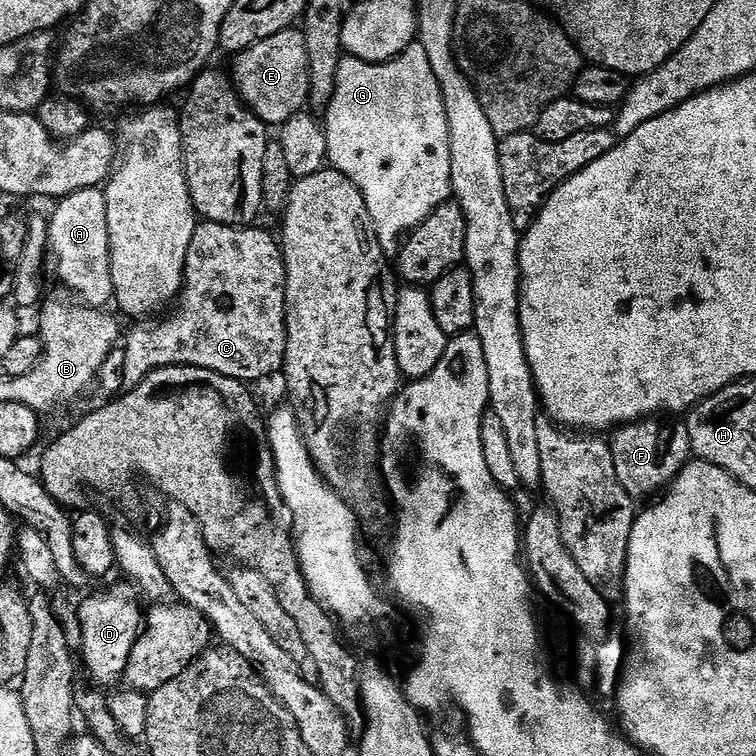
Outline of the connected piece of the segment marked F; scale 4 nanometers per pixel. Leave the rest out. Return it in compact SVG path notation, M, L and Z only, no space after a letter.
M656 422L626 424L617 427L610 436L618 482L622 482L622 490L626 490L633 498L667 489L694 456L687 423L680 422L669 432L660 432L659 426L652 423Z

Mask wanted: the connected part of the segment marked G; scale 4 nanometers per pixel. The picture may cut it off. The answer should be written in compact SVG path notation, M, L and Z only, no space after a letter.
M414 42L385 64L371 64L345 55L338 66L334 98L328 103L326 115L328 117L323 117L322 123L328 143L328 164L358 186L376 227L378 246L382 246L389 258L395 258L400 255L402 237L423 224L440 204L449 203L452 196L446 106L442 102L438 78L434 78L434 70L430 70L426 50Z

